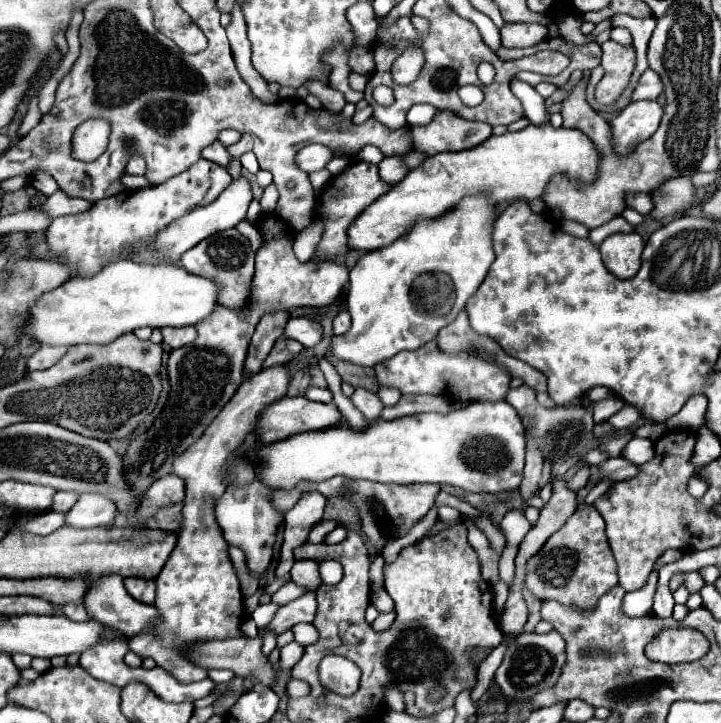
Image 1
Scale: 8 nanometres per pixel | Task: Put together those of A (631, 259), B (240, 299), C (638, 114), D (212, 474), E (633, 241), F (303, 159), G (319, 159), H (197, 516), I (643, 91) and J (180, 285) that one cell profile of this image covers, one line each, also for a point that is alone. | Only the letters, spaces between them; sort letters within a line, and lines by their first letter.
A E
B
C
D H
F G
I
J

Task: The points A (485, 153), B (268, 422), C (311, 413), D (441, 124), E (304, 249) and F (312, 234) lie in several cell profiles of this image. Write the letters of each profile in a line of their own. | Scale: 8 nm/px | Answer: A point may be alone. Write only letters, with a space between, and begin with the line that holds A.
A
B C
D
E F

